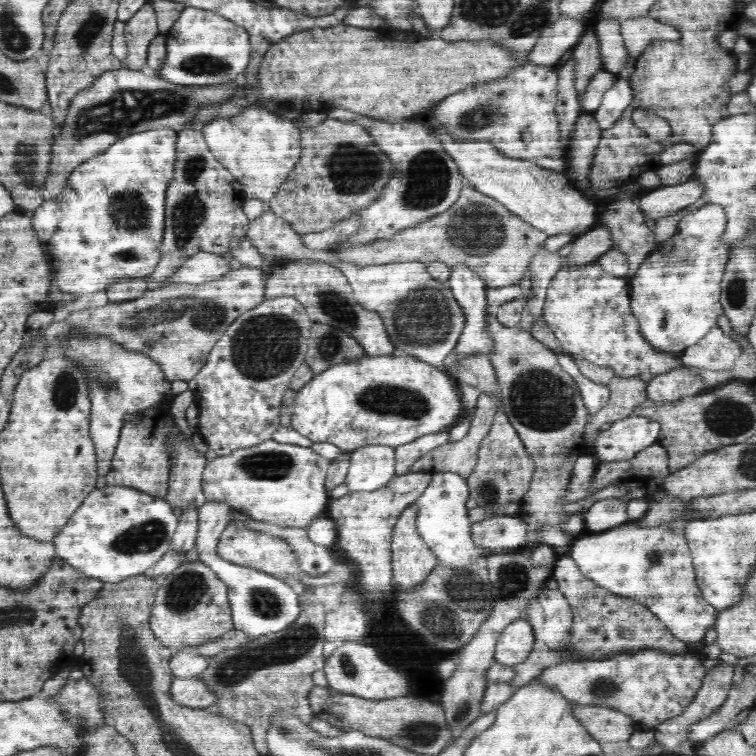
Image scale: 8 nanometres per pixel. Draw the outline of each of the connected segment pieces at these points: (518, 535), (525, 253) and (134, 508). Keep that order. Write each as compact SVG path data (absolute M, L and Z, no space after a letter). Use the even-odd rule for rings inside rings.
M496 515L471 526L474 545L492 553L516 551L524 544L528 524L514 515Z
M464 185L460 196L448 210L423 221L418 226L402 230L388 240L372 242L370 246L336 250L340 261L355 266L374 266L390 262L444 262L450 269L466 265L490 288L520 284L526 276L536 251L545 246L549 236L518 215L509 211L495 198L479 193L473 186Z
M106 485L91 490L78 510L71 514L66 526L54 537L55 556L66 561L83 576L103 583L122 582L126 581L126 578L138 577L148 572L168 550L171 550L171 540L179 524L172 508L165 498L150 496L126 486Z

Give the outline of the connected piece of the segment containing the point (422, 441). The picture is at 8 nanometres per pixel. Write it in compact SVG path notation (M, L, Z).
M444 427L435 433L423 434L420 438L414 439L408 444L397 446L395 448L396 475L405 475L410 472L410 466L425 452L438 448L442 443L447 443L450 429L450 427Z

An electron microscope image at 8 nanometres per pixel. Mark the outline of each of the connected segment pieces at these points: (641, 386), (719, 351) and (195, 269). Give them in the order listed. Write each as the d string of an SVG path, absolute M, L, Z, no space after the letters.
M615 375L615 378L610 380L608 388L611 394L606 406L587 420L585 431L581 437L583 444L592 440L594 432L598 432L602 428L602 424L613 423L616 419L632 415L635 406L647 400L647 383L640 378L621 378Z
M716 325L696 344L688 346L679 360L684 367L698 367L707 374L711 371L731 369L740 353L739 343L724 335Z
M198 251L198 254L190 256L178 270L174 270L174 274L167 278L168 283L174 285L188 283L190 285L200 286L212 282L212 280L220 280L222 276L230 274L230 263L228 260L206 251Z

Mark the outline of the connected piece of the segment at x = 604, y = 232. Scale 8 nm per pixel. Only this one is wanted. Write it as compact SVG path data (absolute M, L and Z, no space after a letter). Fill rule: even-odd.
M601 226L593 227L572 242L572 251L564 258L565 264L568 267L580 267L597 263L598 258L610 250L612 244L609 230Z

